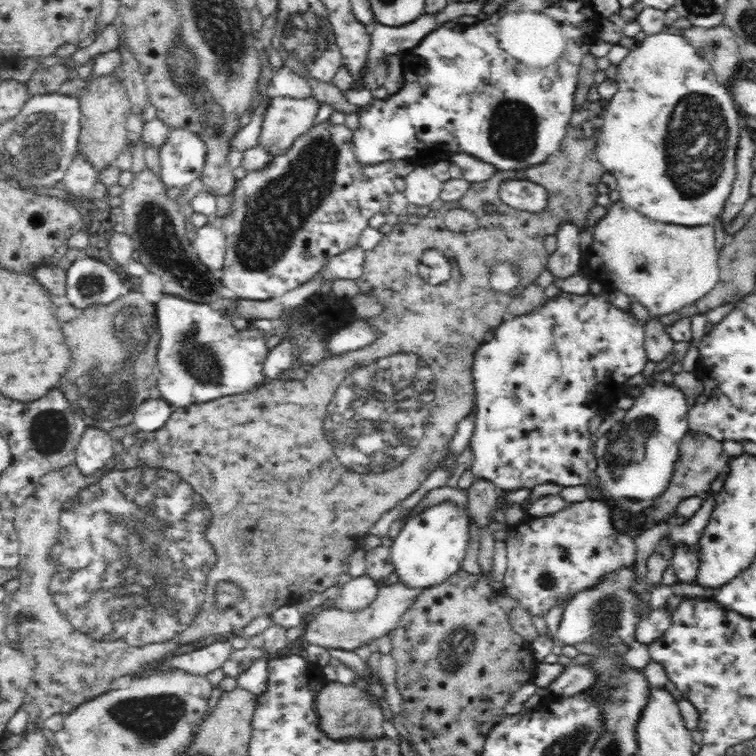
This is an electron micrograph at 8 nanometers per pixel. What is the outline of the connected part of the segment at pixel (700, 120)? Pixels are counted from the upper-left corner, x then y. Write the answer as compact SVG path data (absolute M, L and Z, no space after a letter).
M650 34L642 42L637 43L635 50L631 50L628 56L617 66L614 82L618 86L616 94L606 101L604 112L601 117L601 130L597 134L598 159L605 166L606 171L612 174L617 180L617 190L620 194L620 201L626 207L641 212L643 215L650 216L658 222L666 224L679 224L685 227L699 227L713 222L716 216L721 216L724 212L726 200L731 193L732 181L736 174L735 166L735 148L738 134L739 112L735 110L735 102L729 93L727 83L721 81L714 72L714 67L710 61L704 59L694 48L688 39L683 35Z

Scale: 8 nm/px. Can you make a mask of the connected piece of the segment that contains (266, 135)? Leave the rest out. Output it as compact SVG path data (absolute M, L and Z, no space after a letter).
M269 96L264 102L263 113L259 122L257 143L255 146L263 148L273 158L286 154L295 140L306 134L313 125L320 103L311 96L306 99L290 98L287 96Z

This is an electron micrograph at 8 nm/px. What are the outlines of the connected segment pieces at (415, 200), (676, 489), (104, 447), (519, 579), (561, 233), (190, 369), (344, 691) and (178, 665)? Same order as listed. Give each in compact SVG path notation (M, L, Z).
M417 165L405 178L403 194L407 200L416 206L428 206L439 198L443 185L433 172L431 165Z
M687 434L680 446L680 460L676 462L676 472L672 478L671 487L659 499L654 501L657 510L652 514L656 522L666 522L678 515L680 504L684 498L692 495L702 495L710 492L710 484L727 470L730 456L723 450L723 444L706 436L692 437Z
M88 427L77 444L75 466L84 476L92 477L113 456L113 444L108 432Z
M587 499L585 502L569 505L549 518L532 519L532 522L522 522L512 527L516 531L516 546L507 548L508 570L503 583L506 594L514 598L519 606L528 609L530 614L544 615L558 597L569 598L573 592L591 585L602 573L619 564L632 563L636 554L633 539L613 527L609 513L610 508L603 502Z
M564 224L558 230L557 248L547 260L547 271L554 280L568 280L580 270L580 231L571 224Z
M163 292L160 298L152 304L154 326L158 332L158 352L156 352L156 364L160 370L158 392L170 407L188 407L196 402L208 402L218 396L240 395L254 391L267 380L265 365L270 352L268 348L268 336L255 320L247 320L246 328L238 328L232 324L232 316L222 309L216 310L212 305L200 304L186 300L177 294Z
M336 681L326 682L318 689L314 697L314 714L317 727L322 734L334 742L342 740L359 740L360 742L372 742L386 737L384 728L384 715L380 708L373 706L356 686L346 685Z
M216 641L207 646L197 647L190 652L174 654L164 660L164 670L185 670L190 673L207 674L214 668L220 668L228 660L232 646L228 641Z

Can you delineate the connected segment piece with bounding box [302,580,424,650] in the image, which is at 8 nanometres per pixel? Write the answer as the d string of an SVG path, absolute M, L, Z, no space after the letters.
M402 580L394 584L381 585L374 604L370 608L366 608L364 612L352 614L332 607L309 617L303 625L302 638L308 644L354 650L361 644L366 644L374 638L388 634L396 626L399 618L416 602L416 598L420 596L423 589L422 587L414 587L414 585Z

